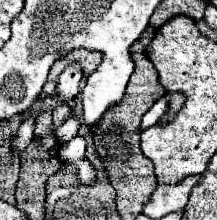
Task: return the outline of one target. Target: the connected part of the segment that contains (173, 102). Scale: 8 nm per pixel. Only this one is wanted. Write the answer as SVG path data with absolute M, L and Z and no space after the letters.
M166 93L166 97L168 97L168 111L158 119L158 125L164 125L170 119L174 119L174 115L180 111L180 107L184 103L184 95L182 93Z

